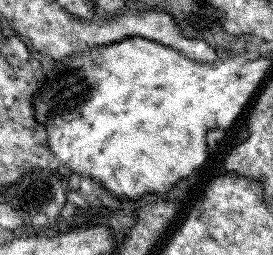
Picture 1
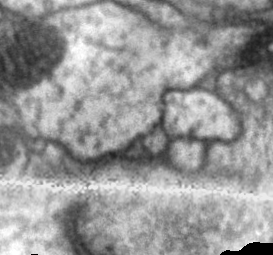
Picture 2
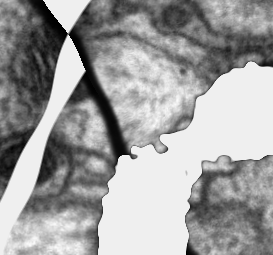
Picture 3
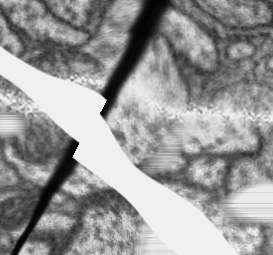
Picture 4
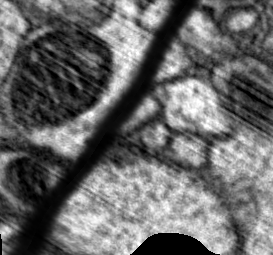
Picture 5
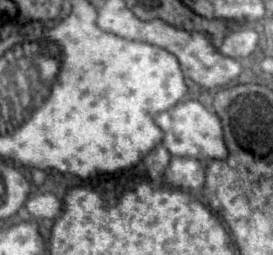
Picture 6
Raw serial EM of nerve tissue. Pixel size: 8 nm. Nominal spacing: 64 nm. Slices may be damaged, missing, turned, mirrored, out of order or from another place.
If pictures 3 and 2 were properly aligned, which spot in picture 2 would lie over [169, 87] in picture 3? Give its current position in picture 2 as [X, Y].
[146, 61]

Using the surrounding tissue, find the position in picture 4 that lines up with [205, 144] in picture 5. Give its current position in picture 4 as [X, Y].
[224, 166]

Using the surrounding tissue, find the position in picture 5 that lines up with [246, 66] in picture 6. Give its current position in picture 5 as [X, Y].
[244, 43]

